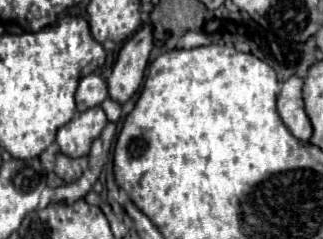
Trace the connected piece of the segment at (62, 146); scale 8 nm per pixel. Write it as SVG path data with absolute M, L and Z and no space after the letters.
M101 106L81 112L57 132L59 150L63 150L63 154L71 158L85 156L91 148L91 142L101 134L105 124L107 124L107 116Z

